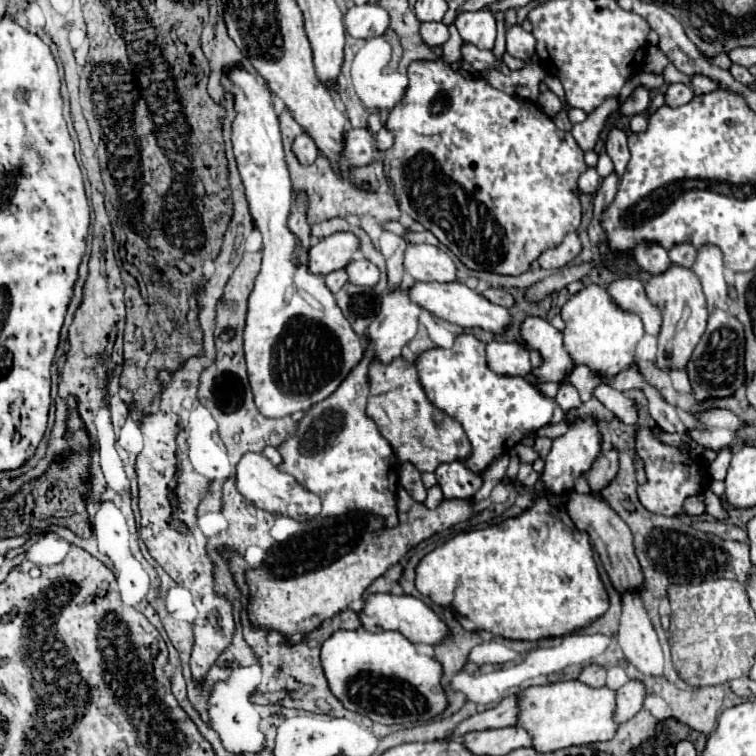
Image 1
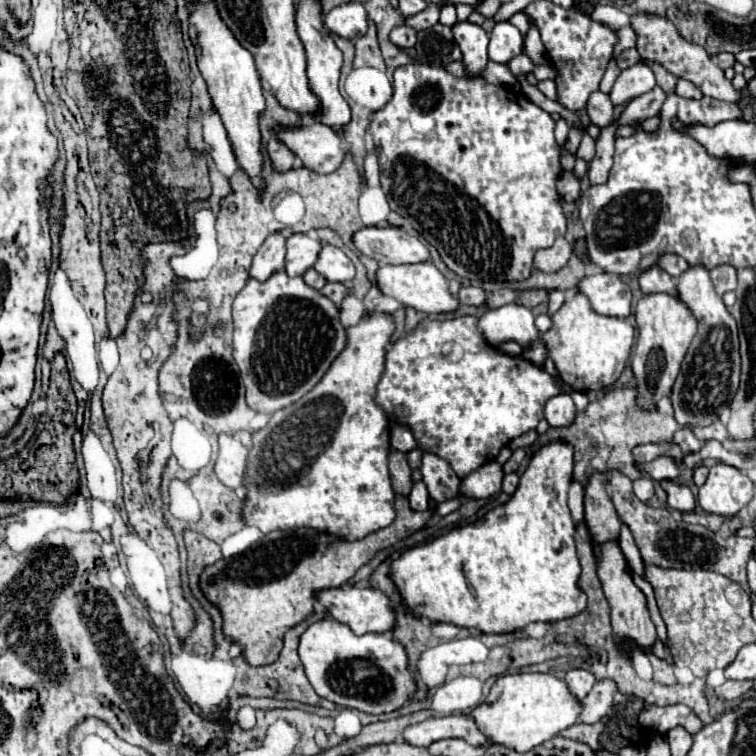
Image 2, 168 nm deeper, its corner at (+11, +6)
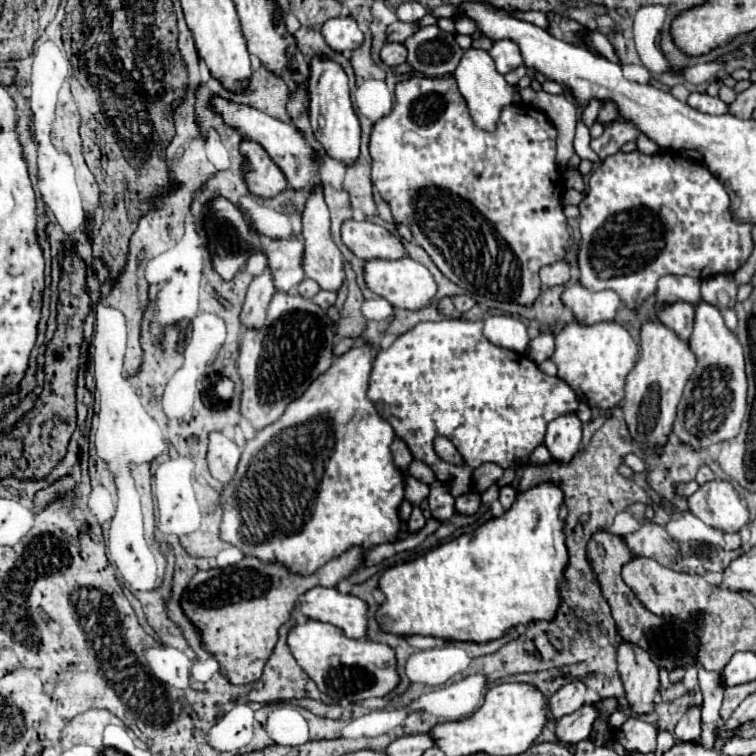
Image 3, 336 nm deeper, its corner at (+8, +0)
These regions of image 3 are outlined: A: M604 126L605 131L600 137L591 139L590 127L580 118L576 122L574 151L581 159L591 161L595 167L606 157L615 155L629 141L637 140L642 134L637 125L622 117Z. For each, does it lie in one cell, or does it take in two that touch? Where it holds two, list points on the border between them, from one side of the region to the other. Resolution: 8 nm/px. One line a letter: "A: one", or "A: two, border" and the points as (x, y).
A: two, border (592, 139), (589, 142), (589, 146), (601, 162)

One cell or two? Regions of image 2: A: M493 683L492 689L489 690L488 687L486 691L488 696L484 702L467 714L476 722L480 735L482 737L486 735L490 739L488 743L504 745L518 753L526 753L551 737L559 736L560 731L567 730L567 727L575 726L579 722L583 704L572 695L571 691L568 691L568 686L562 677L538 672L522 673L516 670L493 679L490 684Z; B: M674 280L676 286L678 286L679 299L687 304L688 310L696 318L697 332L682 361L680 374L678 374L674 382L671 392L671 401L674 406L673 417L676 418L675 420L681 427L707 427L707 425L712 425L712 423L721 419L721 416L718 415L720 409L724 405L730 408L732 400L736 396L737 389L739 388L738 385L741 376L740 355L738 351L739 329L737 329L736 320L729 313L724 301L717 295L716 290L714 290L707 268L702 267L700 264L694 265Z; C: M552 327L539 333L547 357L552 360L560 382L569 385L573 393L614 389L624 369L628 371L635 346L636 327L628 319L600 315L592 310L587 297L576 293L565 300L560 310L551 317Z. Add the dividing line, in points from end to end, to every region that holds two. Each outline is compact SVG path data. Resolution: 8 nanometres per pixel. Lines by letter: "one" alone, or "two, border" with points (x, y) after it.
A: one
B: one
C: one

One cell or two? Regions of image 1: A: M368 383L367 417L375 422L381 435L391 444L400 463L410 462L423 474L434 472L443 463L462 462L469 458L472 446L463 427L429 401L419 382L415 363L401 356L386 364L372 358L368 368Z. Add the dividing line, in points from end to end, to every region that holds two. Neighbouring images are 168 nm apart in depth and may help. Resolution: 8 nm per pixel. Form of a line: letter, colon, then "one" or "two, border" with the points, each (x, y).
A: one

